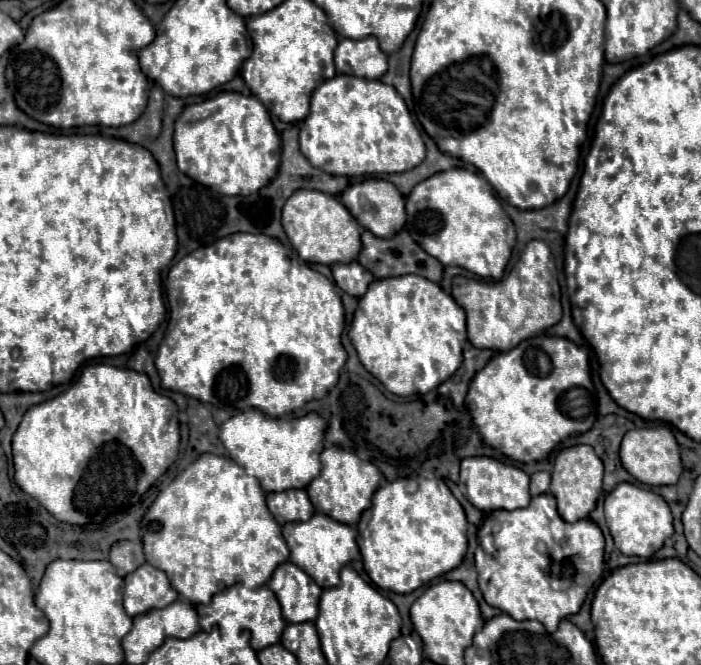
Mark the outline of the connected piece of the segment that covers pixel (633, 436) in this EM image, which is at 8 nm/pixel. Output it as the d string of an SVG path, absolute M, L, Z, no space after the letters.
M655 426L655 428L635 428L629 430L623 436L621 442L621 462L623 468L633 474L643 484L661 486L661 484L677 484L681 474L681 458L679 458L679 446L675 442L673 432L667 426Z

